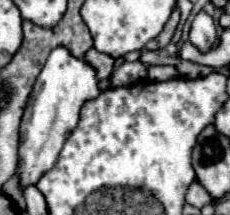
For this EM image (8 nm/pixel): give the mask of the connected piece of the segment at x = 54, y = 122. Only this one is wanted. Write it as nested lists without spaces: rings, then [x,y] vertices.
[[[57,47],[49,53],[47,63],[43,65],[35,87],[29,95],[23,121],[21,121],[21,143],[19,143],[19,185],[27,189],[29,185],[37,185],[37,181],[51,171],[59,151],[67,139],[67,135],[79,123],[79,111],[83,103],[97,99],[101,93],[97,69],[91,67],[83,57],[71,55],[65,47]]]

